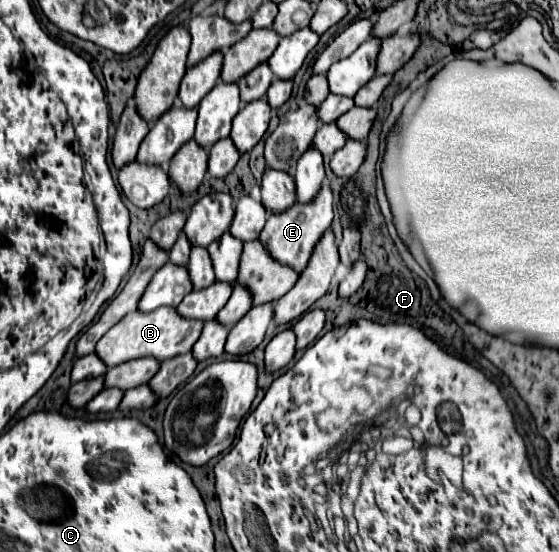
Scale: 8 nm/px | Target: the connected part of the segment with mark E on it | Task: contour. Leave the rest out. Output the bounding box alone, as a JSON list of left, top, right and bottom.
[260,184,332,272]

